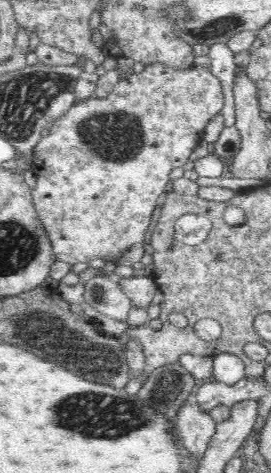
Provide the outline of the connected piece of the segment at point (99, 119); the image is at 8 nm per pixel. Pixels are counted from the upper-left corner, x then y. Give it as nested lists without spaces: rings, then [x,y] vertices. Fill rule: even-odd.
[[[159,64],[146,66],[140,73],[128,74],[104,97],[89,99],[79,99],[72,105],[66,113],[62,113],[58,119],[54,120],[45,132],[40,136],[34,148],[34,189],[32,189],[33,213],[37,218],[37,223],[45,233],[45,239],[49,243],[50,249],[56,260],[66,263],[86,263],[86,261],[112,261],[116,262],[133,243],[138,243],[144,239],[144,234],[150,223],[151,213],[156,207],[156,200],[163,193],[163,190],[170,185],[170,173],[177,167],[182,167],[189,159],[193,148],[200,139],[200,133],[208,123],[208,119],[222,109],[222,90],[218,80],[210,74],[210,69],[193,65],[190,68],[166,68]]]

